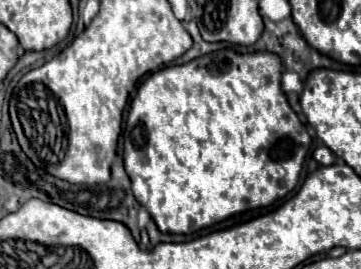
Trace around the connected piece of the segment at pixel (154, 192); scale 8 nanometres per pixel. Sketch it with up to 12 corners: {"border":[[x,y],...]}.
{"border":[[273,53],[151,73],[123,165],[161,233],[289,195],[311,135]]}

